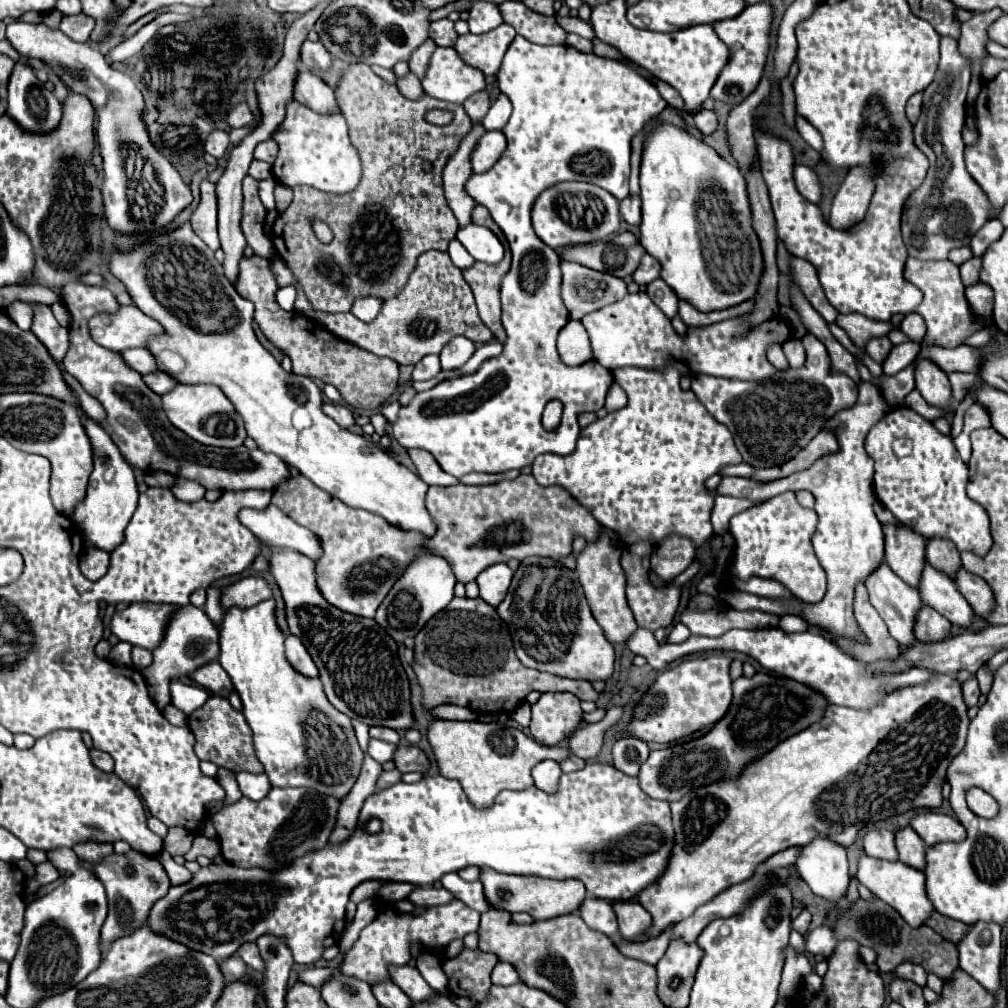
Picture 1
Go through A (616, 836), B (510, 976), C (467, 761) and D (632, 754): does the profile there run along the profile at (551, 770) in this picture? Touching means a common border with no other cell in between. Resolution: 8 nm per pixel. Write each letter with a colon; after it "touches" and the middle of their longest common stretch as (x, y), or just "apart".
A: touches (548, 792)
B: apart
C: touches (537, 763)
D: apart

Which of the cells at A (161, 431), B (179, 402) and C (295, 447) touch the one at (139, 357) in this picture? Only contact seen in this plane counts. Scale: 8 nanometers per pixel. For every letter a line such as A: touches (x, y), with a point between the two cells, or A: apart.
A: touches (127, 365)
B: apart
C: touches (153, 357)

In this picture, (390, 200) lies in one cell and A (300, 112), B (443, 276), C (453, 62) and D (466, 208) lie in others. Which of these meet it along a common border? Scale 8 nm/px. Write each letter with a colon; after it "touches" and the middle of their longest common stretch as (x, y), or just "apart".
A: touches (360, 164)
B: touches (308, 298)
C: touches (443, 100)
D: touches (442, 180)

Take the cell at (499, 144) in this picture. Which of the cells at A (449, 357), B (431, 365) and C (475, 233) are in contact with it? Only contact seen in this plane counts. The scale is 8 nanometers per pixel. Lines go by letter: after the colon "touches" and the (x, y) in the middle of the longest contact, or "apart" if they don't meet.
A: apart
B: apart
C: apart

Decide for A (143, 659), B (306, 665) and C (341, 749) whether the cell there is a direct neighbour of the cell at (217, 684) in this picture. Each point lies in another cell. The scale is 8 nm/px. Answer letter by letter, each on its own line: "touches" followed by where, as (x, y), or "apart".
A: apart
B: apart
C: touches (227, 674)

